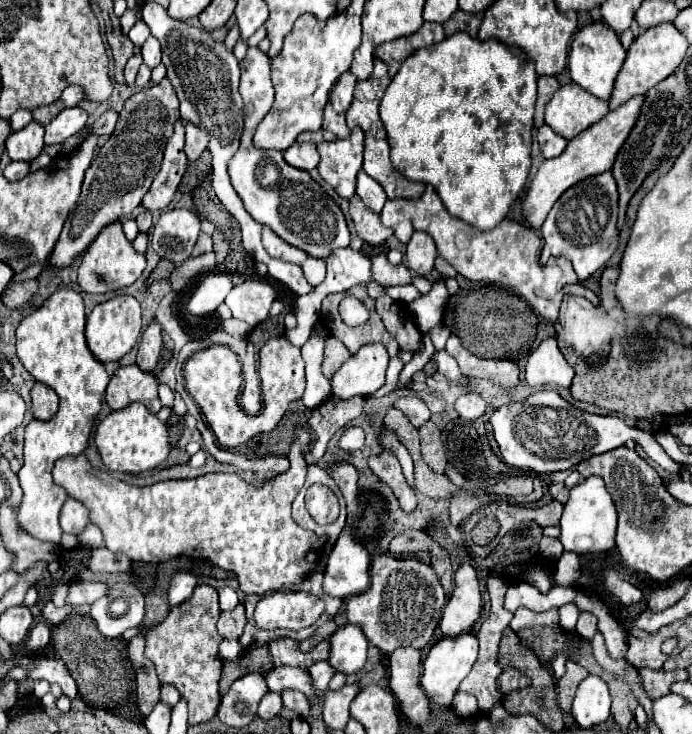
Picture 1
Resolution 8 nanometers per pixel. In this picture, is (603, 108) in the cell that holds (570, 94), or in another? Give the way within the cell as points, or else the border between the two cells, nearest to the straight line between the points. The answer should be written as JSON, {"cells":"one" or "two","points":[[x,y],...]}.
{"cells":"one","points":[[585,101]]}

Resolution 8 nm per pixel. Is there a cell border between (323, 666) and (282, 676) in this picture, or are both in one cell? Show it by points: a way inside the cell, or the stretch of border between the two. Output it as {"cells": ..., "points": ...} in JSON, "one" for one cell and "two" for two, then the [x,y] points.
{"cells":"two","points":[[308,669],[308,672],[311,674],[312,677],[312,684],[315,684],[315,687],[318,689],[319,696]]}

